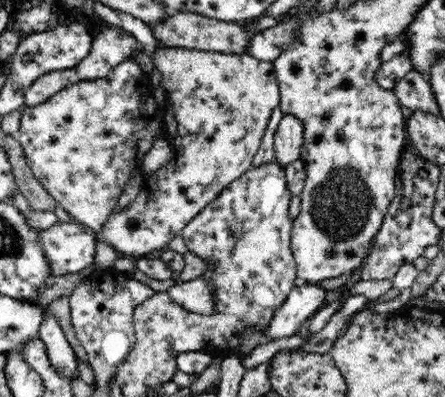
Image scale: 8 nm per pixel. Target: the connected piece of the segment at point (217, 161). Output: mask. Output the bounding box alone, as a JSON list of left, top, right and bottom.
[97,46,280,259]

